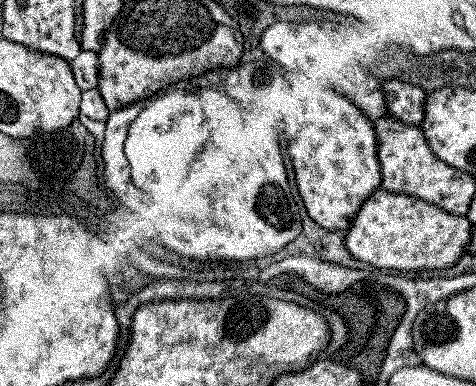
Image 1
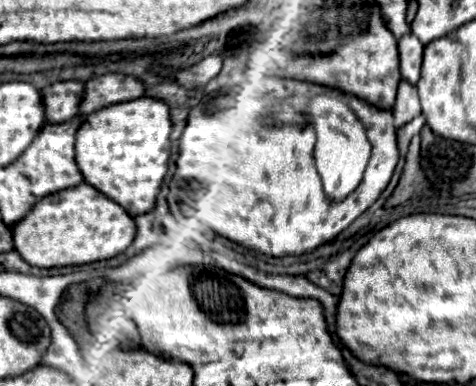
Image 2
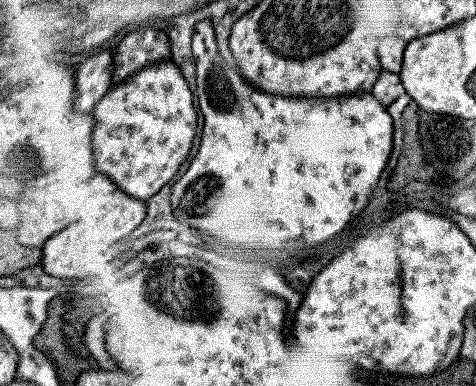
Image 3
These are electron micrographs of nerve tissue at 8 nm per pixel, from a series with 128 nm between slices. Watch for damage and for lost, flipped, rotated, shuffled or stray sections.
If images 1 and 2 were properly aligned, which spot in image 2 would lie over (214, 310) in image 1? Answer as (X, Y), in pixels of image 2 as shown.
(257, 297)

